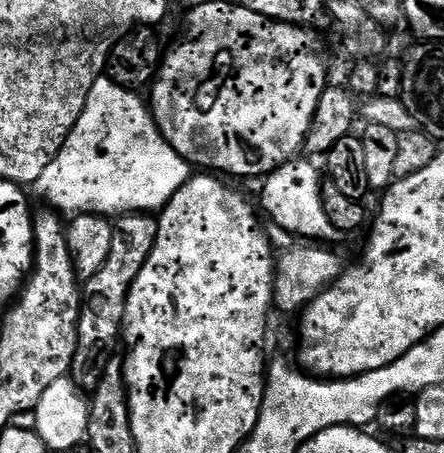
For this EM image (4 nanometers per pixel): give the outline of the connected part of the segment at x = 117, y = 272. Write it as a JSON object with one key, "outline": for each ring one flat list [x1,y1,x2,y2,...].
{"outline":[[124,213,114,222,114,227,113,244,109,250,109,259,105,259,105,267,101,267,101,271,89,278,81,289,79,342,70,376,84,391,97,388,103,369,113,356,111,348,118,341,120,344,129,291,153,251,159,218,150,213]]}

